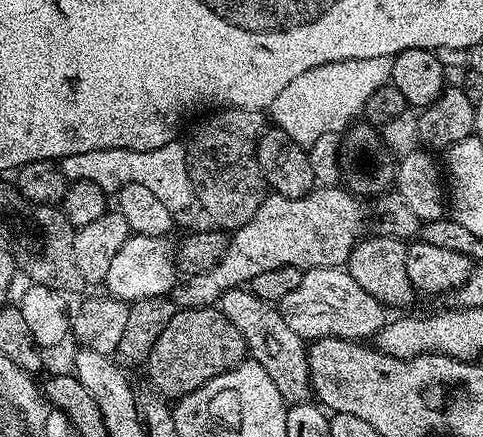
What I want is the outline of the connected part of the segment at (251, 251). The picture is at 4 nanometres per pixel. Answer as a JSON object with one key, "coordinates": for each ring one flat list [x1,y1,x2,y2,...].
{"coordinates":[[321,184,309,191,308,194,298,198,288,198,282,194,270,193,261,201,255,216,247,220,238,230,232,231,227,252,211,268,202,274,195,274,186,277,172,291,171,297,178,307,181,308,209,308,214,304,220,303,223,292,244,287,252,278,260,276,263,272,274,270,275,268,299,268,302,272,314,270,320,266,339,266,344,267,349,261,351,252,357,247,358,242,370,233,369,230,374,226,378,235,387,238,399,238,402,240,413,240,418,237,422,228,422,221,407,208,403,196,396,192,386,192,376,199,377,202,372,206,372,201,358,196,348,189,342,188,337,184]]}

